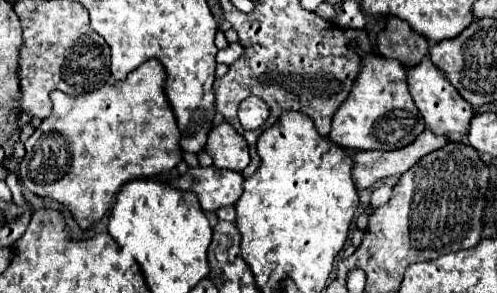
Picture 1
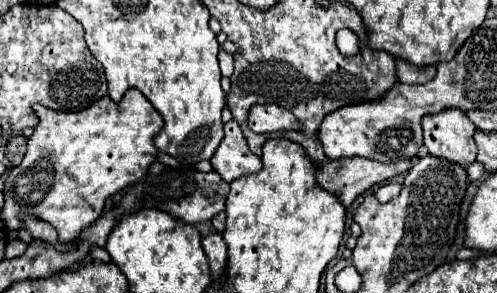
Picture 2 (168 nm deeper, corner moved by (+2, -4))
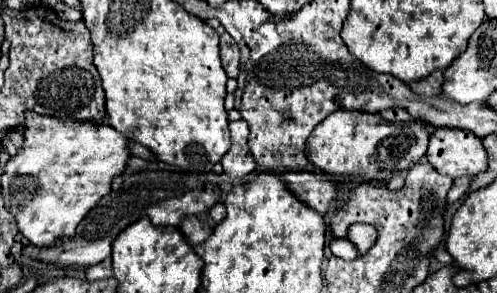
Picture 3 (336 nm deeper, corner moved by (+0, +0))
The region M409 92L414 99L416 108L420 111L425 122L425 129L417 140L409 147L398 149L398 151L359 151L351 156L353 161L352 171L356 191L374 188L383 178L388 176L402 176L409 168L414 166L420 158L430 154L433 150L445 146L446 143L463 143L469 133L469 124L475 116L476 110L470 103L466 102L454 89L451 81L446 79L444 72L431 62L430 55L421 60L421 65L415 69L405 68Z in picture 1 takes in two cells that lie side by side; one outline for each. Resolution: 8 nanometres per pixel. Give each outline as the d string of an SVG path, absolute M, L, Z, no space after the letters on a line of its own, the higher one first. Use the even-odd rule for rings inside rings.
M430 55L421 60L421 65L415 69L405 68L409 92L414 99L416 108L420 111L425 122L425 129L431 130L436 136L442 136L450 143L463 143L469 133L469 124L475 116L476 110L466 102L454 89L451 81L446 79L444 72L431 62Z
M424 129L409 147L398 151L359 151L351 156L356 191L374 188L383 178L402 176L420 158L445 146L449 141Z

